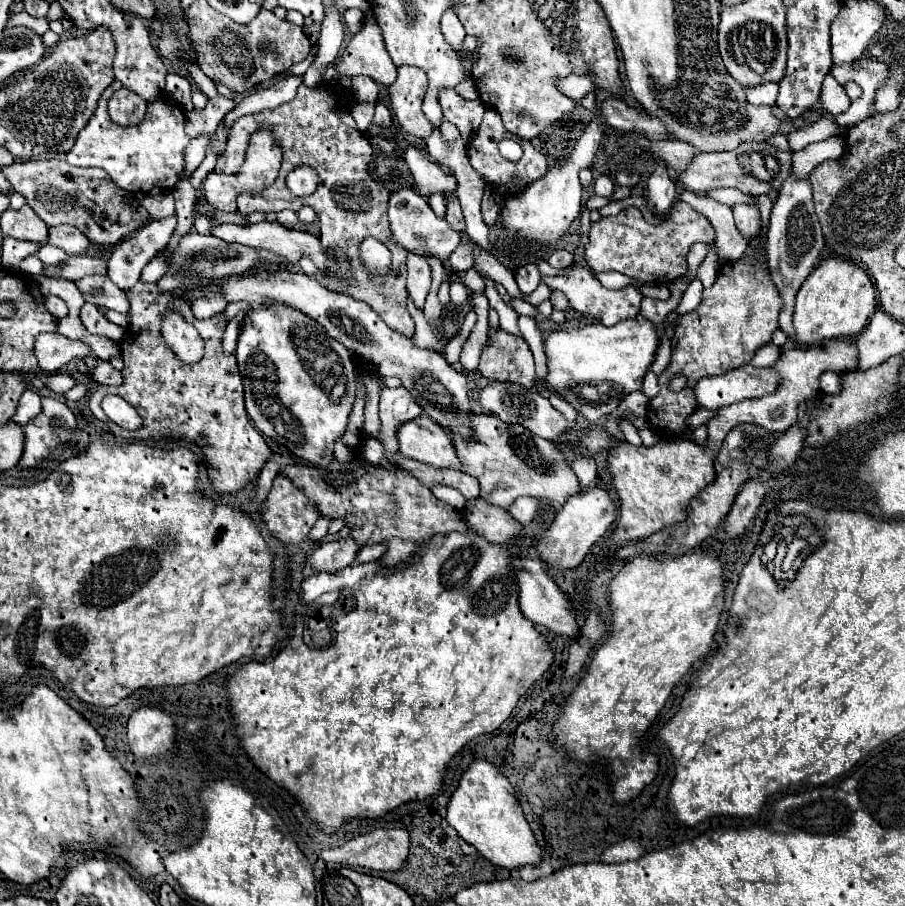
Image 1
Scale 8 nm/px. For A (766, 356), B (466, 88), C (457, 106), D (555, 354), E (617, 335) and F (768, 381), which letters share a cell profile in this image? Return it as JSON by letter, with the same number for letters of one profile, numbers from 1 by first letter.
{"A":1,"B":2,"C":3,"D":4,"E":4,"F":5}

